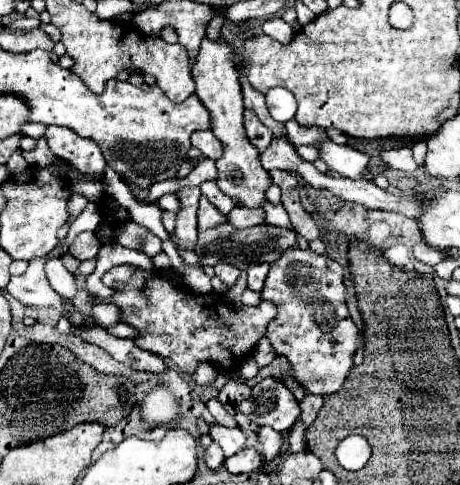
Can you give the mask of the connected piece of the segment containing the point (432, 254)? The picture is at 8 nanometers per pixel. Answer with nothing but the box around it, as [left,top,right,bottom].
[414,242,444,266]

